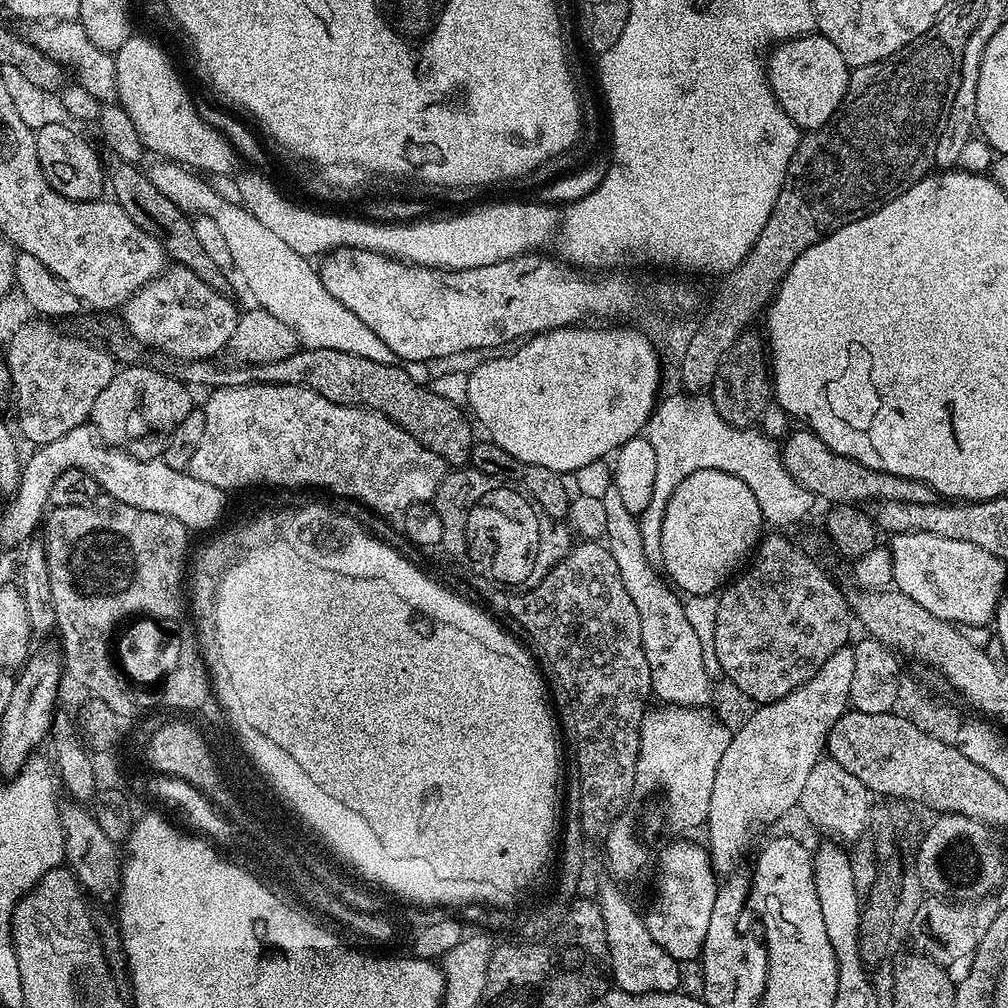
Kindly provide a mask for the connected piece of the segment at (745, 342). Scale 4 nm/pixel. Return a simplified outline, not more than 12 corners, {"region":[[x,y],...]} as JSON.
{"region":[[742,336],[721,357],[710,399],[736,428],[772,398],[764,342]]}

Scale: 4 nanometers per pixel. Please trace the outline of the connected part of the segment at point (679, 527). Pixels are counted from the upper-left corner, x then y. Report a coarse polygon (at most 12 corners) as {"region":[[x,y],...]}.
{"region":[[698,470],[668,499],[658,553],[713,595],[765,531],[742,478]]}

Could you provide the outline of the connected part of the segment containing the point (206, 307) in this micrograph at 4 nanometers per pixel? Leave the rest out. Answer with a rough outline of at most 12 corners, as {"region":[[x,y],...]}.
{"region":[[168,266],[125,302],[145,349],[179,362],[231,345],[238,308]]}

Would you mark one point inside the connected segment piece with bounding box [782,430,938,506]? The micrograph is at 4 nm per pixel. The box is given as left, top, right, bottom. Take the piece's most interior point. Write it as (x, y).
(840, 480)

